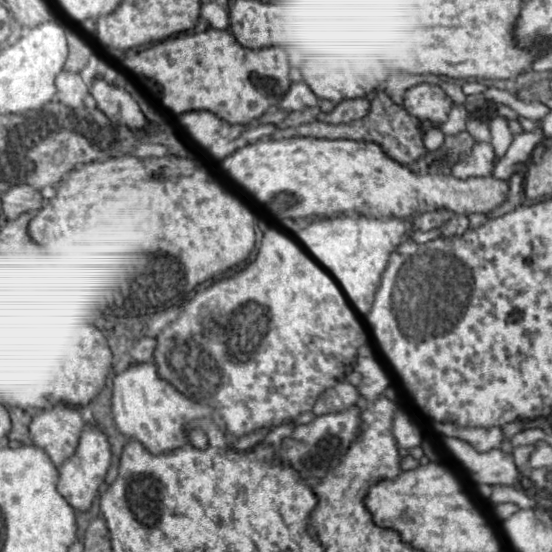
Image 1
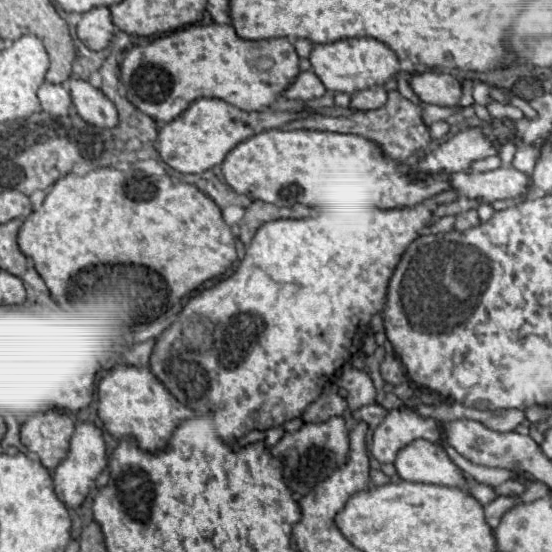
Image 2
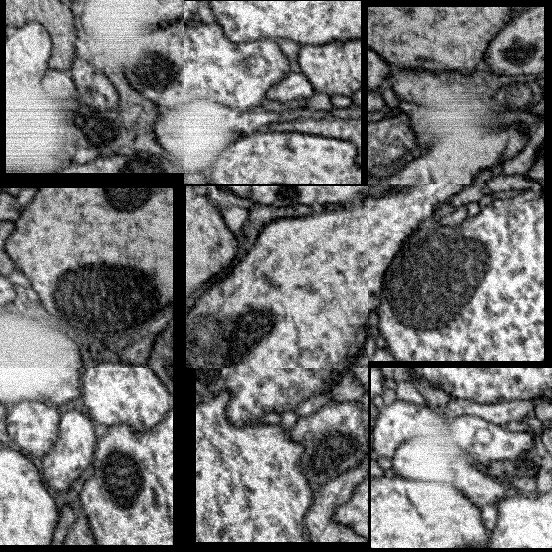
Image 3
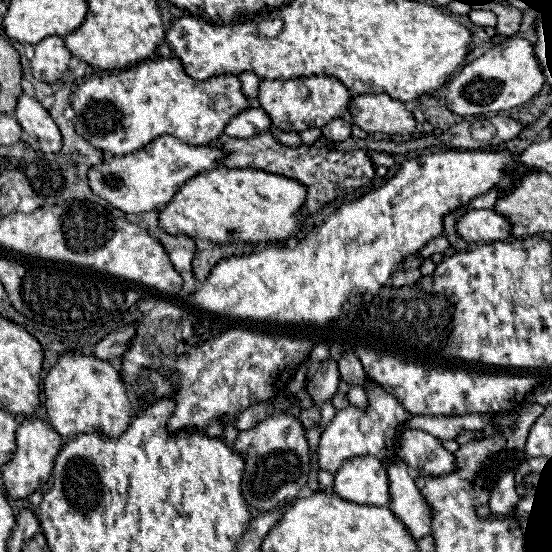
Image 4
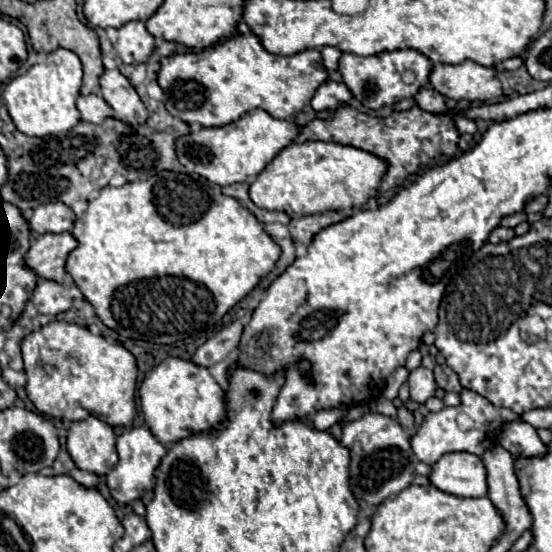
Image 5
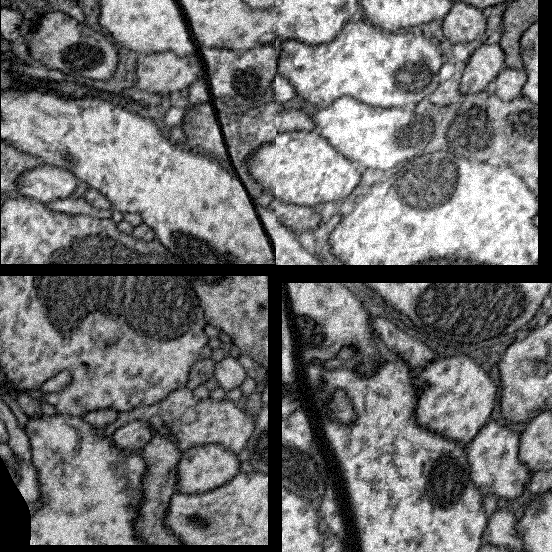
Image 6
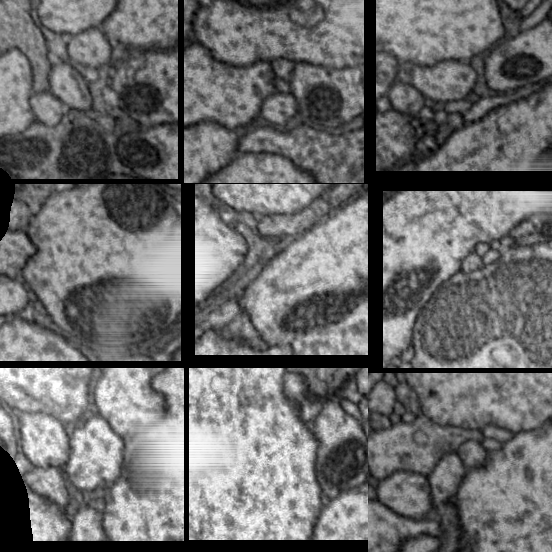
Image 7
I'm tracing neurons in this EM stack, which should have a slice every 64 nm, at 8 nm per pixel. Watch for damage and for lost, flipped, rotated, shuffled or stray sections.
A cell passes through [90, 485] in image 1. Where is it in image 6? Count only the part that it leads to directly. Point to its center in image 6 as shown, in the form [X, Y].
[494, 469]

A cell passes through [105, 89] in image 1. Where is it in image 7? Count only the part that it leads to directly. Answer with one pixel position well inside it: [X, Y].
[66, 84]

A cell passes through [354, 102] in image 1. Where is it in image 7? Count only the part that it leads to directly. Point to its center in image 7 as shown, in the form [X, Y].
[405, 99]

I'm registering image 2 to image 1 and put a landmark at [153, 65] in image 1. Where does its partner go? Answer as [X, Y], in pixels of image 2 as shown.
[165, 55]

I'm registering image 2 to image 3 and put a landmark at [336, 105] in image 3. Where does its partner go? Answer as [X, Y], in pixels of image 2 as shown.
[343, 104]

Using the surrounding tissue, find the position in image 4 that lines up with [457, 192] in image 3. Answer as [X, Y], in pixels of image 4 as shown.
[416, 244]

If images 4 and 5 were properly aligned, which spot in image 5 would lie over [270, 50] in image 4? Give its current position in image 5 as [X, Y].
[352, 25]

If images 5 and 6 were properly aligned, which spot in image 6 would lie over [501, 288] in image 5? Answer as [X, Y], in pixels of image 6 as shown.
[135, 288]

